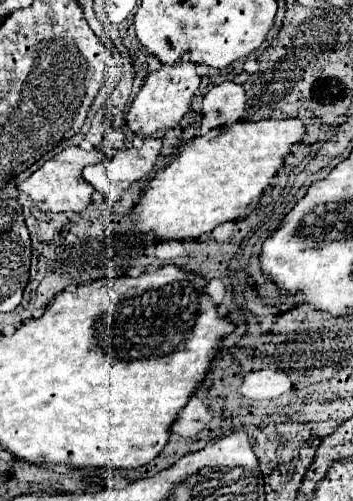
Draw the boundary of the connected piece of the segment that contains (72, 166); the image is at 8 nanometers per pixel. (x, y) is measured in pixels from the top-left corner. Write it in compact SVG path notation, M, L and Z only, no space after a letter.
M69 146L55 158L47 160L25 182L21 182L19 190L29 194L43 212L83 212L89 206L91 194L95 188L83 180L81 170L89 164L97 164L97 162L105 162L105 160L107 160L107 156L99 150L83 150L79 146Z

